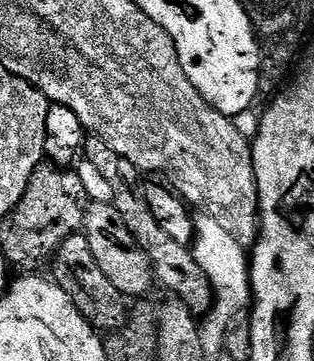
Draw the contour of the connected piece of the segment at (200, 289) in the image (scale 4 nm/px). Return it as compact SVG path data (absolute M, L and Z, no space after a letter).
M94 136L86 139L85 158L102 172L106 182L110 184L113 191L111 205L117 208L117 212L121 212L121 220L125 220L129 232L133 232L133 240L137 240L145 256L149 256L151 270L155 273L155 282L163 285L170 297L181 299L189 308L189 312L196 316L210 314L211 307L215 304L215 290L211 287L209 276L201 272L201 264L197 264L192 247L177 244L157 224L157 219L153 217L153 211L145 200L144 175L136 166L129 164L125 156L113 152L113 148L105 144L105 140Z

